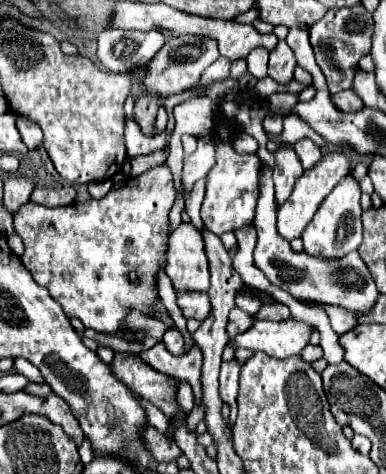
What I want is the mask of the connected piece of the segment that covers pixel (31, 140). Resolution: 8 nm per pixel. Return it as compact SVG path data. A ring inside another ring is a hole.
M20 116L16 120L16 126L18 126L18 130L22 134L22 140L28 146L28 150L34 150L34 148L38 148L42 144L42 128L34 120Z

